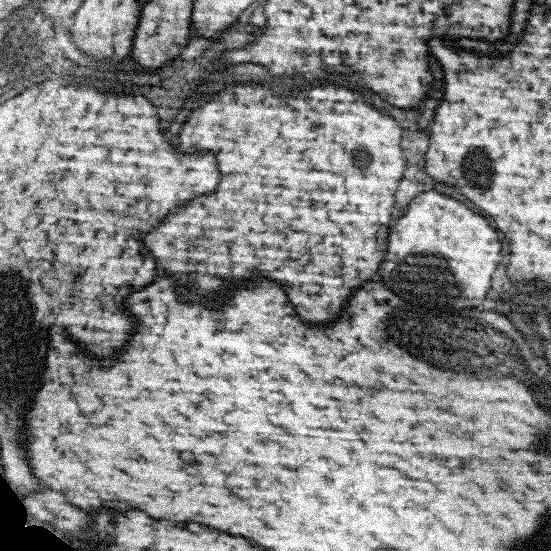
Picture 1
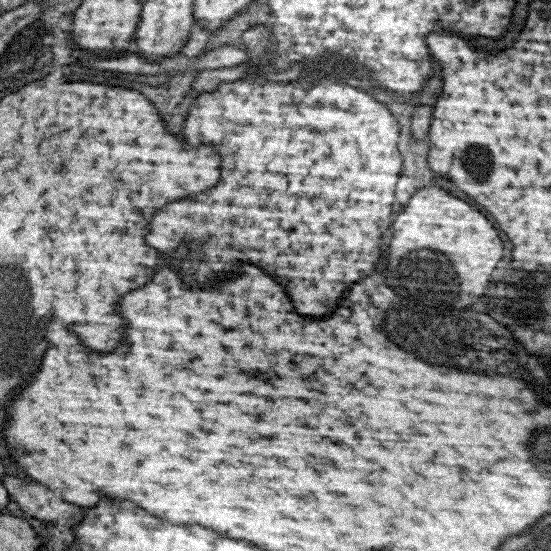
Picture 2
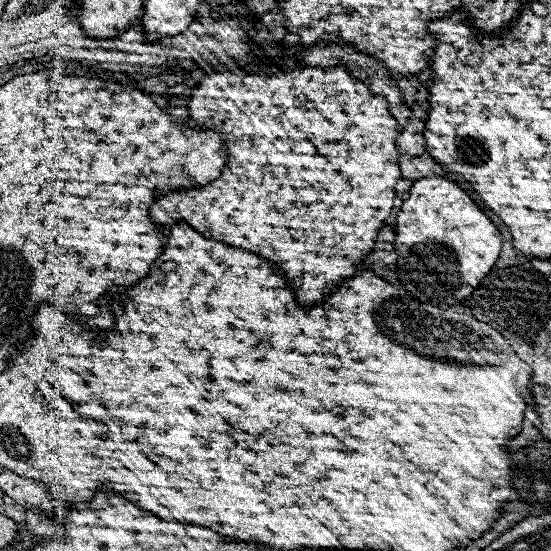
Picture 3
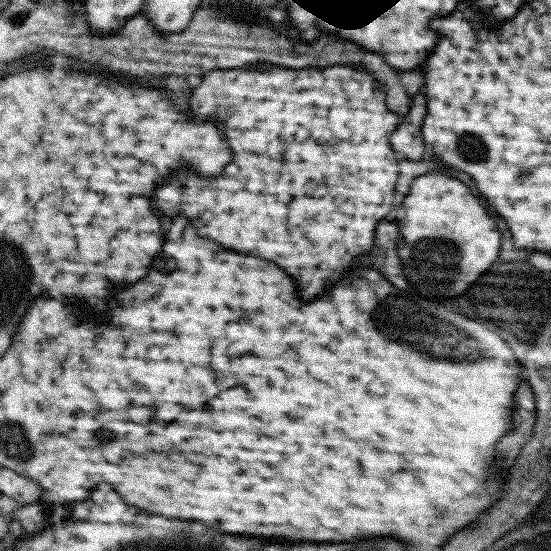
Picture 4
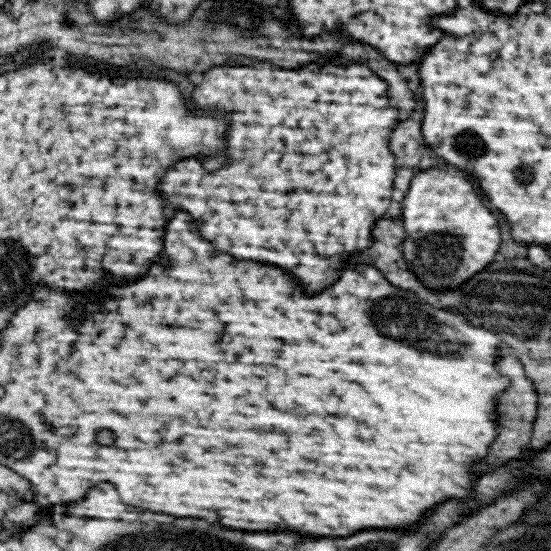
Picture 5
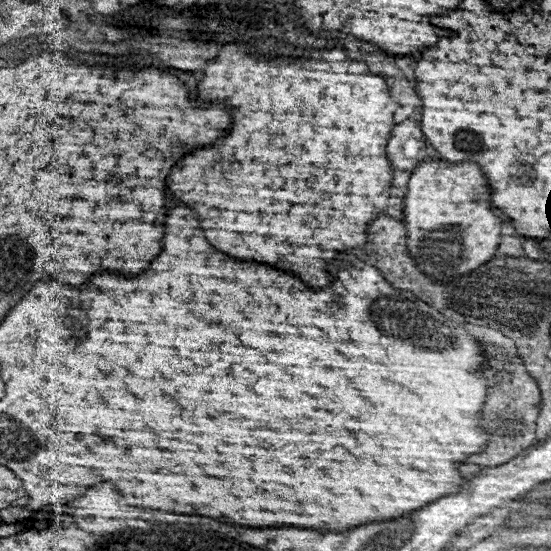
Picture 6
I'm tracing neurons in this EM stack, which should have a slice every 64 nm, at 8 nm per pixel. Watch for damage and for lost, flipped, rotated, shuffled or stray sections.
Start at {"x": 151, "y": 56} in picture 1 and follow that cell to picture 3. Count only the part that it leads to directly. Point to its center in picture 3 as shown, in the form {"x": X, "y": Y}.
{"x": 172, "y": 2}

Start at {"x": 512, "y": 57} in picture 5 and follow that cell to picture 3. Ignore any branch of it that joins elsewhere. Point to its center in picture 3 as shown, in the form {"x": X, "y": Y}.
{"x": 531, "y": 119}

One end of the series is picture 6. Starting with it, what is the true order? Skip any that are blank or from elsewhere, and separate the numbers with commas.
6, 5, 4, 3, 2, 1

